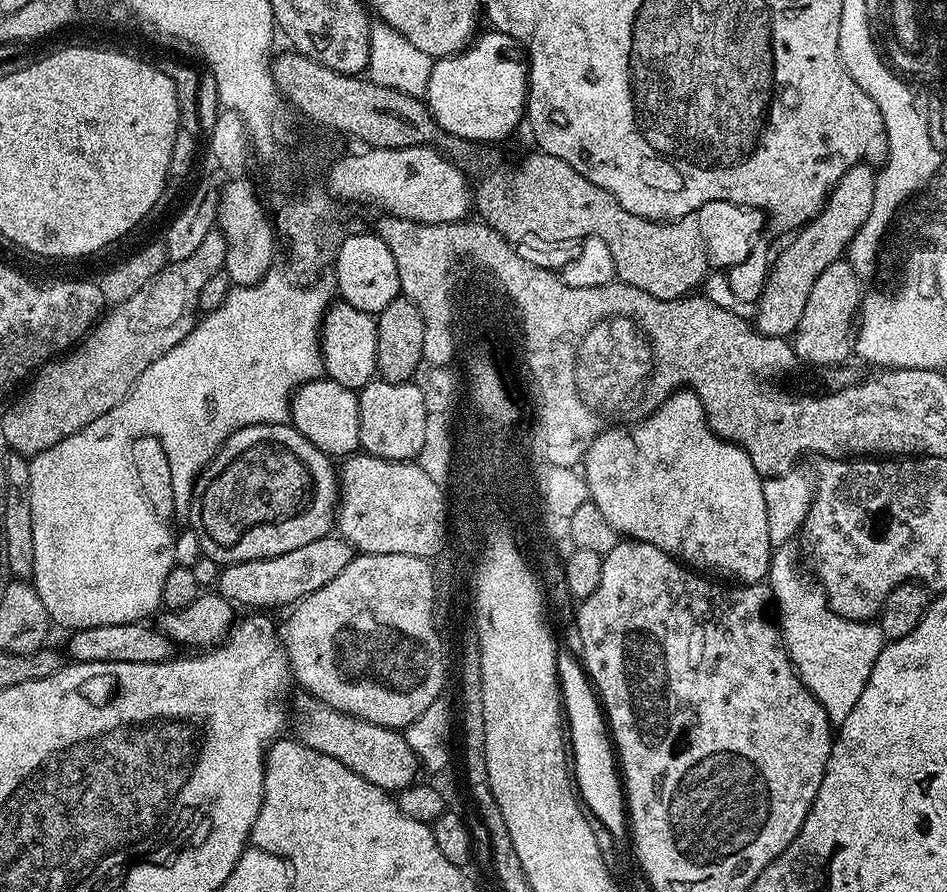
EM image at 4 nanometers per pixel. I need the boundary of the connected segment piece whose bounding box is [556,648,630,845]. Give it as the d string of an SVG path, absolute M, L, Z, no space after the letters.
M564 648L557 651L556 670L568 727L568 742L572 749L572 776L577 795L589 815L604 826L616 843L625 845L630 834L626 797L607 717L598 694L579 657L575 657L572 651Z

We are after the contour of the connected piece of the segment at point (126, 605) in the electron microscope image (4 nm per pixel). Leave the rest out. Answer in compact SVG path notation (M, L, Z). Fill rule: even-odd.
M273 270L262 277L258 283L246 286L248 292L256 292L256 296L252 296L252 304L256 304L256 308L252 308L252 312L260 312L260 316L256 316L256 320L260 320L260 336L252 336L252 340L268 340L268 344L280 344L280 348L276 348L276 352L300 352L300 356L292 356L292 360L272 360L272 376L260 376L260 372L256 372L256 376L142 376L142 378L138 378L138 382L132 387L128 397L118 406L114 406L114 410L106 410L106 414L102 414L102 418L94 418L94 422L90 422L90 426L70 434L70 438L62 438L62 442L58 442L58 446L50 446L50 450L31 457L28 465L30 470L30 510L34 522L34 570L32 571L31 583L35 587L38 598L42 598L42 606L46 606L48 619L53 625L61 624L62 627L68 628L67 630L75 630L90 626L134 624L148 618L148 615L155 608L161 607L162 582L166 582L166 574L170 574L170 570L174 567L172 562L174 532L171 532L159 520L159 515L155 511L146 512L149 501L144 499L140 492L140 486L136 483L136 471L132 469L131 459L126 455L124 432L128 438L156 436L158 442L162 442L162 450L166 450L166 458L170 462L170 474L174 486L174 507L180 511L180 514L184 514L192 505L192 486L196 483L196 477L207 469L206 458L210 458L210 454L216 454L220 448L218 442L226 443L230 434L234 434L251 424L285 423L290 416L293 392L300 385L307 384L309 380L321 379L324 359L320 353L320 326L324 323L324 314L330 307L328 292L323 288L323 283L316 282L311 286L301 286L289 279L287 275L285 276L279 270ZM276 324L280 324L280 328L284 328L284 324L288 324L288 328L284 328L284 332L280 332L280 328L276 328ZM272 336L276 336L276 340L272 340Z

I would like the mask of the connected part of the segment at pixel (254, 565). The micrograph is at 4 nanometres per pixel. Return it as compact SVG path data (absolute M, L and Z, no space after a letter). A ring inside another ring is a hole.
M329 534L306 542L306 546L298 546L298 550L286 550L286 554L225 564L219 569L214 588L234 606L245 604L248 610L287 609L314 594L314 590L322 590L326 582L338 578L338 574L350 566L353 555L352 545L339 534Z

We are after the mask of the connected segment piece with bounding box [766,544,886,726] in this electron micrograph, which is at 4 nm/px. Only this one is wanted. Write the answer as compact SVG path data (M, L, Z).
M783 544L773 551L766 580L772 589L775 607L780 607L778 627L788 657L796 665L802 683L814 698L818 698L822 710L826 710L829 720L839 726L846 722L850 710L854 710L862 690L866 690L870 670L874 670L874 662L878 662L878 654L886 641L879 623L847 620L830 608L824 589L814 586L805 569L796 565L794 549L792 544Z

